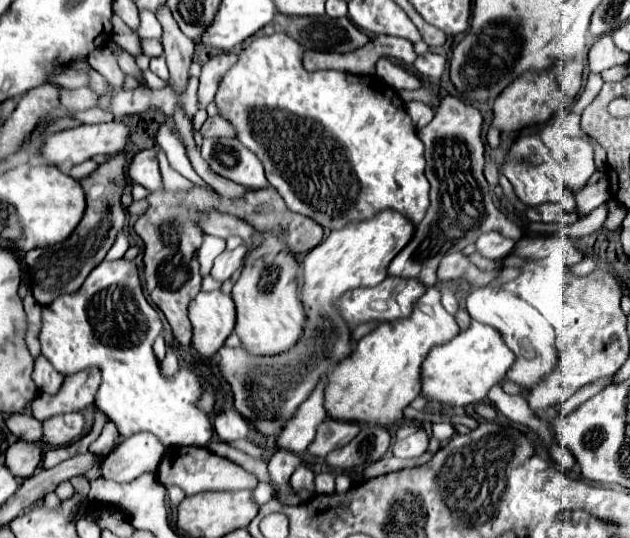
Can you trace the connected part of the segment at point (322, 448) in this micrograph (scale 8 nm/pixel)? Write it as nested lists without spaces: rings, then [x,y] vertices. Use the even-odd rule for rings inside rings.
[[[322,421],[316,427],[316,437],[308,445],[306,453],[312,457],[326,457],[330,451],[344,447],[358,435],[360,427],[354,423],[338,423],[338,421]]]

